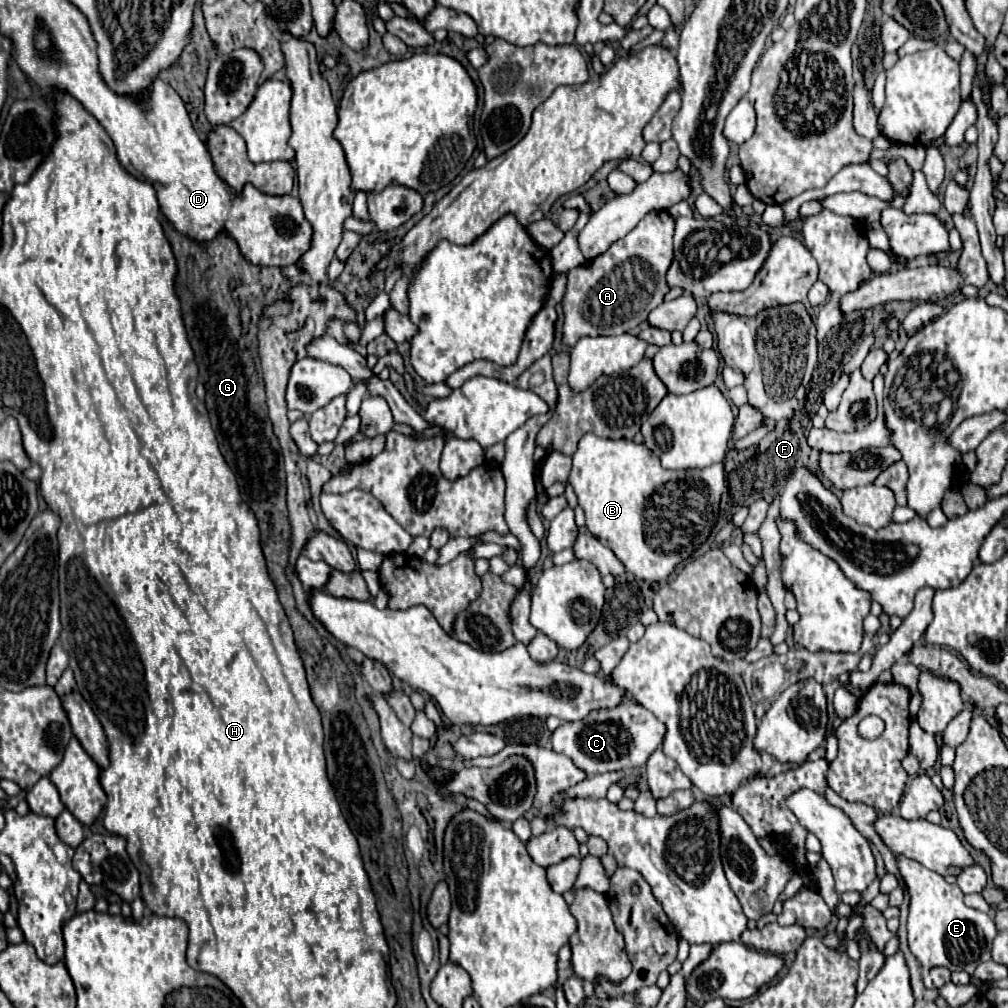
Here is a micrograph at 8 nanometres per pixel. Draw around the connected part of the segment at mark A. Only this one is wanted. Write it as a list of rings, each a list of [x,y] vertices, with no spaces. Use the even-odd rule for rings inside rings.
[[[651,211],[637,223],[633,231],[629,231],[623,239],[613,243],[605,253],[597,255],[589,261],[589,265],[579,265],[567,273],[567,289],[563,295],[563,345],[573,347],[581,337],[597,337],[597,335],[623,335],[643,323],[657,305],[663,303],[665,293],[669,291],[665,283],[665,273],[673,259],[673,227],[675,221],[667,211]]]

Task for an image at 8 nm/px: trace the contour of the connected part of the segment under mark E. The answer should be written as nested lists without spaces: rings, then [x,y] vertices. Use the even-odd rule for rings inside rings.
[[[899,857],[899,873],[911,895],[909,905],[909,949],[923,969],[947,967],[949,971],[967,971],[973,975],[979,963],[991,959],[991,943],[997,935],[995,923],[987,913],[971,909],[963,903],[963,893],[957,885],[949,885],[935,871],[925,869],[921,863]]]

